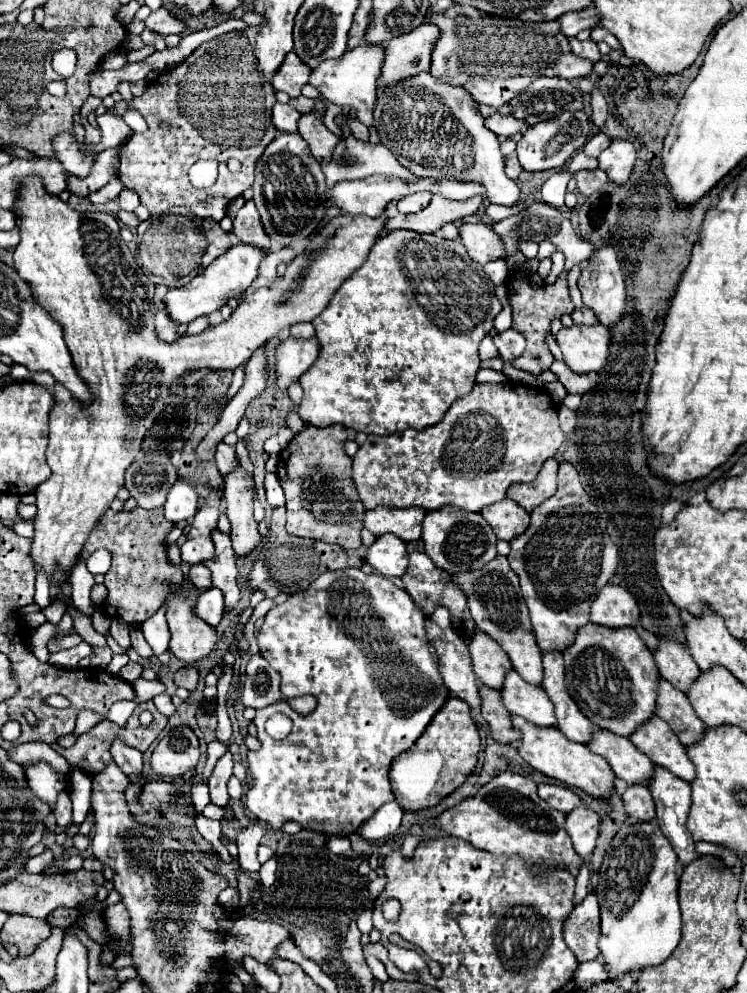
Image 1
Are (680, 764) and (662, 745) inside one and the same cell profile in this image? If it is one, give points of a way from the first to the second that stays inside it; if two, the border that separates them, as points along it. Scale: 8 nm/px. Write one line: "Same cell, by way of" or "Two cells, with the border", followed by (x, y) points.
Same cell, by way of (683, 762)

